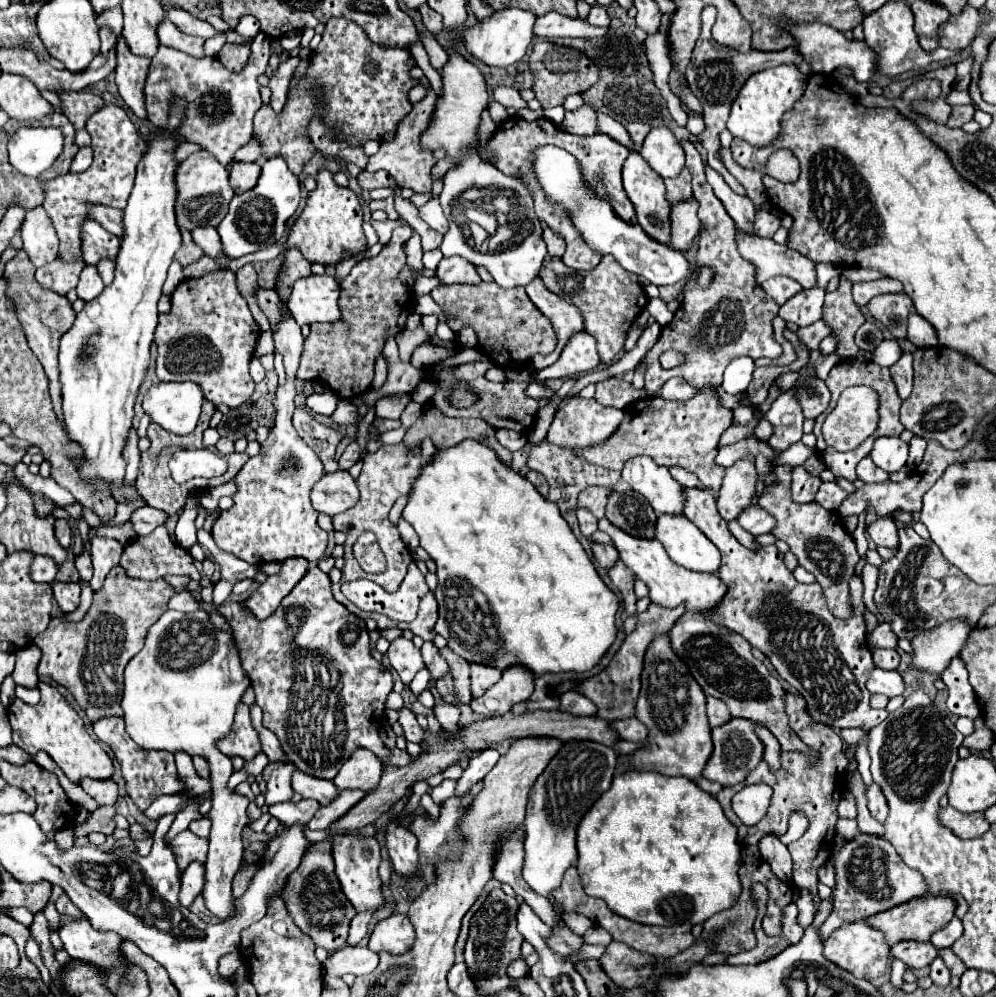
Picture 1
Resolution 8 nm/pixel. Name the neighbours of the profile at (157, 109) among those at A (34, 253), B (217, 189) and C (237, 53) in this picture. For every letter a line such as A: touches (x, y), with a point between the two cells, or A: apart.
A: apart
B: touches (214, 156)
C: touches (233, 70)

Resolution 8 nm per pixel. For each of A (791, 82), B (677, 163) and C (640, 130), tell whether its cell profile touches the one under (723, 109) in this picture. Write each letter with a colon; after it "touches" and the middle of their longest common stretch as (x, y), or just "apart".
A: touches (748, 78)
B: apart
C: apart

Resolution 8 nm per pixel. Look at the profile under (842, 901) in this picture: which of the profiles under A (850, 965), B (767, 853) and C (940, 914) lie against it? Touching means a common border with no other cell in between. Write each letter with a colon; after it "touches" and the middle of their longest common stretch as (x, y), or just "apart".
A: touches (842, 925)
B: apart
C: touches (896, 906)

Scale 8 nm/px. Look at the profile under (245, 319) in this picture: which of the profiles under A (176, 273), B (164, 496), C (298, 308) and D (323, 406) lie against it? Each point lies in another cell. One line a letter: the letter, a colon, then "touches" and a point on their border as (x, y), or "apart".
A: touches (176, 288)
B: touches (211, 402)
C: apart
D: apart

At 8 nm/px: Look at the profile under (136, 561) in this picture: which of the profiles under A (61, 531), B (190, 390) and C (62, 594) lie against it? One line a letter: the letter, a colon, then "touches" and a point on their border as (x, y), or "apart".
A: apart
B: apart
C: apart

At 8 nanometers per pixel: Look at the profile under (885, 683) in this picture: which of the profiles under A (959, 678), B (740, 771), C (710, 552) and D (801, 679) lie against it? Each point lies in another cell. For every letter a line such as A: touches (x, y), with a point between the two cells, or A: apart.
A: apart
B: apart
C: apart
D: touches (866, 680)

